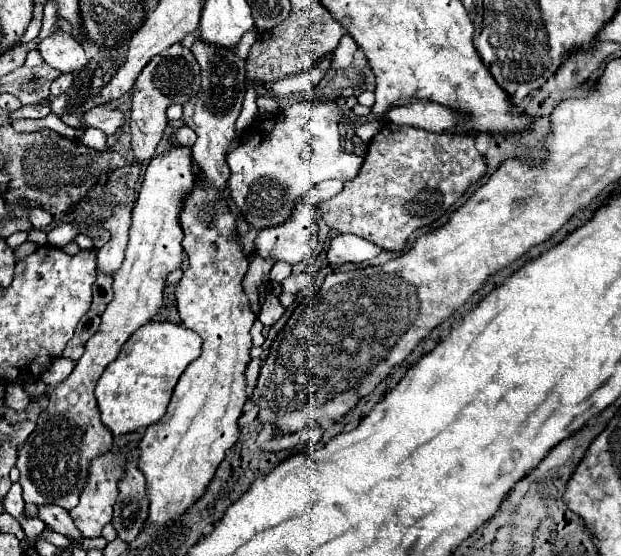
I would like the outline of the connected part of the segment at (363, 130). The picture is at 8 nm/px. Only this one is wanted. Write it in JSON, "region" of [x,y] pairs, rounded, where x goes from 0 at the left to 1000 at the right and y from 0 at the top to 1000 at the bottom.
{"region":[[[588,219],[588,223],[572,225],[572,239],[576,245],[583,245],[583,248],[594,248],[597,252],[617,225],[620,225],[617,219]]]}

